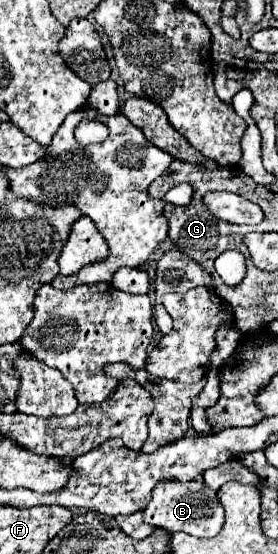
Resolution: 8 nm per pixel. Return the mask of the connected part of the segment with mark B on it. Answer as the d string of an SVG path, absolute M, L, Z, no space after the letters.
M191 480L191 482L159 482L153 490L151 502L143 510L143 520L145 524L151 524L155 528L163 528L167 532L185 532L189 536L199 536L199 538L213 538L219 534L225 514L221 508L221 502L215 498L215 492L201 482L201 480Z

